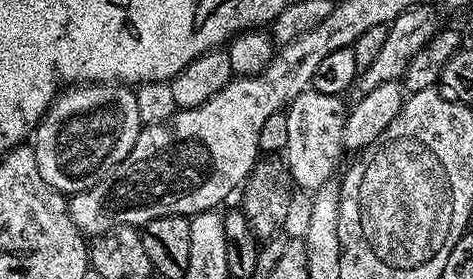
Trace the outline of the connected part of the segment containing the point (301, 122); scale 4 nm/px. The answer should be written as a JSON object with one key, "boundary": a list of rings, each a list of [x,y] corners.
{"boundary":[[[313,87],[296,95],[284,112],[288,119],[288,143],[284,150],[284,164],[295,186],[315,191],[327,184],[338,165],[338,152],[343,152],[342,128],[346,123],[348,105],[342,97],[318,93]]]}

